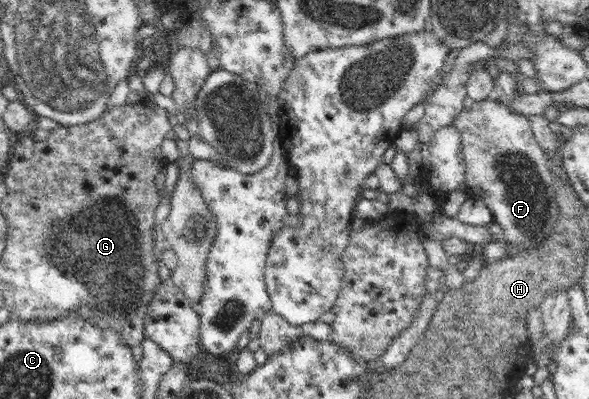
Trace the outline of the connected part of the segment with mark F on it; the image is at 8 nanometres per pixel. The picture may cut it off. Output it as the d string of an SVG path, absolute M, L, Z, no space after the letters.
M490 96L474 103L468 110L461 111L453 124L461 134L467 192L481 199L493 213L492 221L503 229L500 240L506 245L519 245L520 251L535 249L535 246L547 241L553 235L559 217L559 206L552 184L553 176L548 168L549 157L535 139L529 117L509 110L508 106L496 96Z

